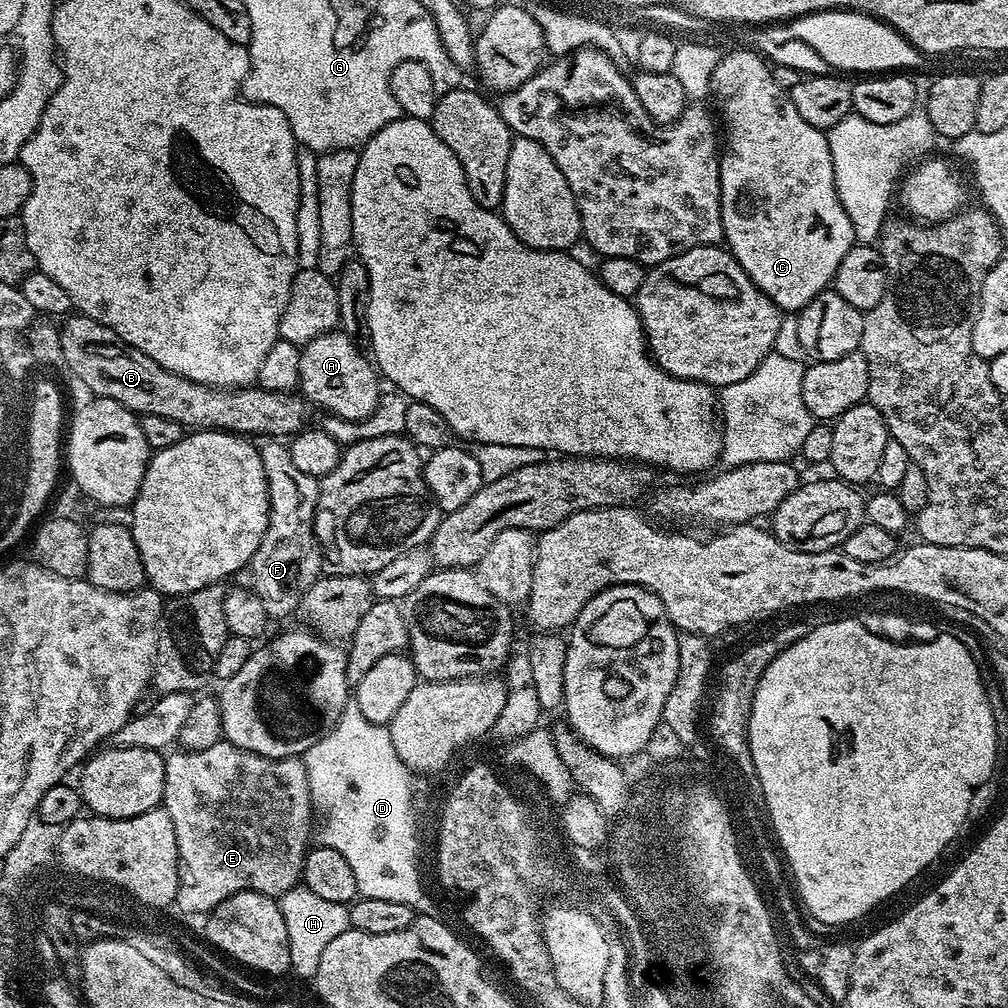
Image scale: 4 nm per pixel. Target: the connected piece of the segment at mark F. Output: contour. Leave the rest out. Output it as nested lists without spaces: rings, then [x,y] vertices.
[[[268,438],[259,445],[262,470],[268,487],[268,525],[258,550],[250,561],[250,587],[262,598],[269,618],[288,616],[300,607],[304,592],[322,575],[322,553],[316,537],[316,507],[320,481],[310,474],[302,474],[290,459],[287,443]]]

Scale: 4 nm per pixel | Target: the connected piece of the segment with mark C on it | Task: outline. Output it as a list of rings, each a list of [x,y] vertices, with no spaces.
[[[732,50],[729,56],[721,55],[713,72],[711,91],[714,95],[716,94],[716,100],[720,103],[721,117],[719,116],[719,119],[722,121],[723,128],[720,158],[720,209],[722,210],[726,247],[732,253],[732,257],[740,263],[742,270],[746,270],[746,274],[752,279],[754,286],[758,286],[758,290],[762,290],[762,294],[766,294],[766,298],[770,298],[776,303],[781,313],[799,313],[800,309],[806,307],[817,294],[825,291],[835,281],[838,262],[842,262],[842,258],[846,258],[846,250],[850,250],[852,245],[857,243],[854,226],[850,222],[846,210],[842,210],[842,202],[838,198],[838,190],[834,186],[834,162],[830,158],[827,135],[821,129],[810,126],[810,122],[806,122],[806,118],[802,118],[802,114],[798,114],[798,110],[794,110],[791,95],[785,88],[778,86],[778,82],[774,82],[769,61],[756,51]]]

